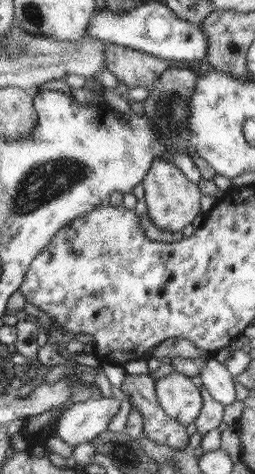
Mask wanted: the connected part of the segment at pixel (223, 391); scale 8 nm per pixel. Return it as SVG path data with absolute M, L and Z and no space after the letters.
M213 355L209 357L206 366L201 370L200 377L207 392L221 404L233 404L237 400L234 376L221 362L217 362Z

